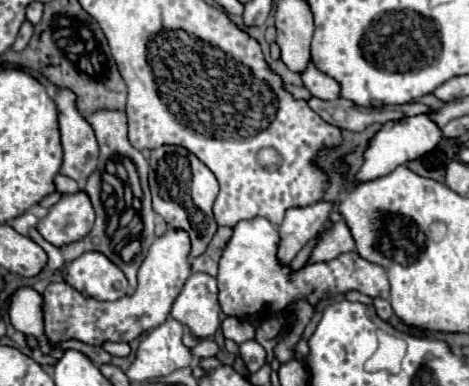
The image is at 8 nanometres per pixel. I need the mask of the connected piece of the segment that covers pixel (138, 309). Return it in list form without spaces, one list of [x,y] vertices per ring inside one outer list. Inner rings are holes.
[[[169,228],[165,236],[157,238],[141,268],[139,268],[139,286],[131,296],[123,296],[115,302],[101,302],[95,298],[87,298],[67,282],[49,284],[43,292],[45,298],[45,336],[51,346],[65,340],[79,340],[91,346],[101,346],[107,340],[111,342],[133,342],[143,332],[157,328],[169,318],[171,306],[179,296],[185,280],[191,276],[189,266],[189,236],[187,232],[179,232]]]

